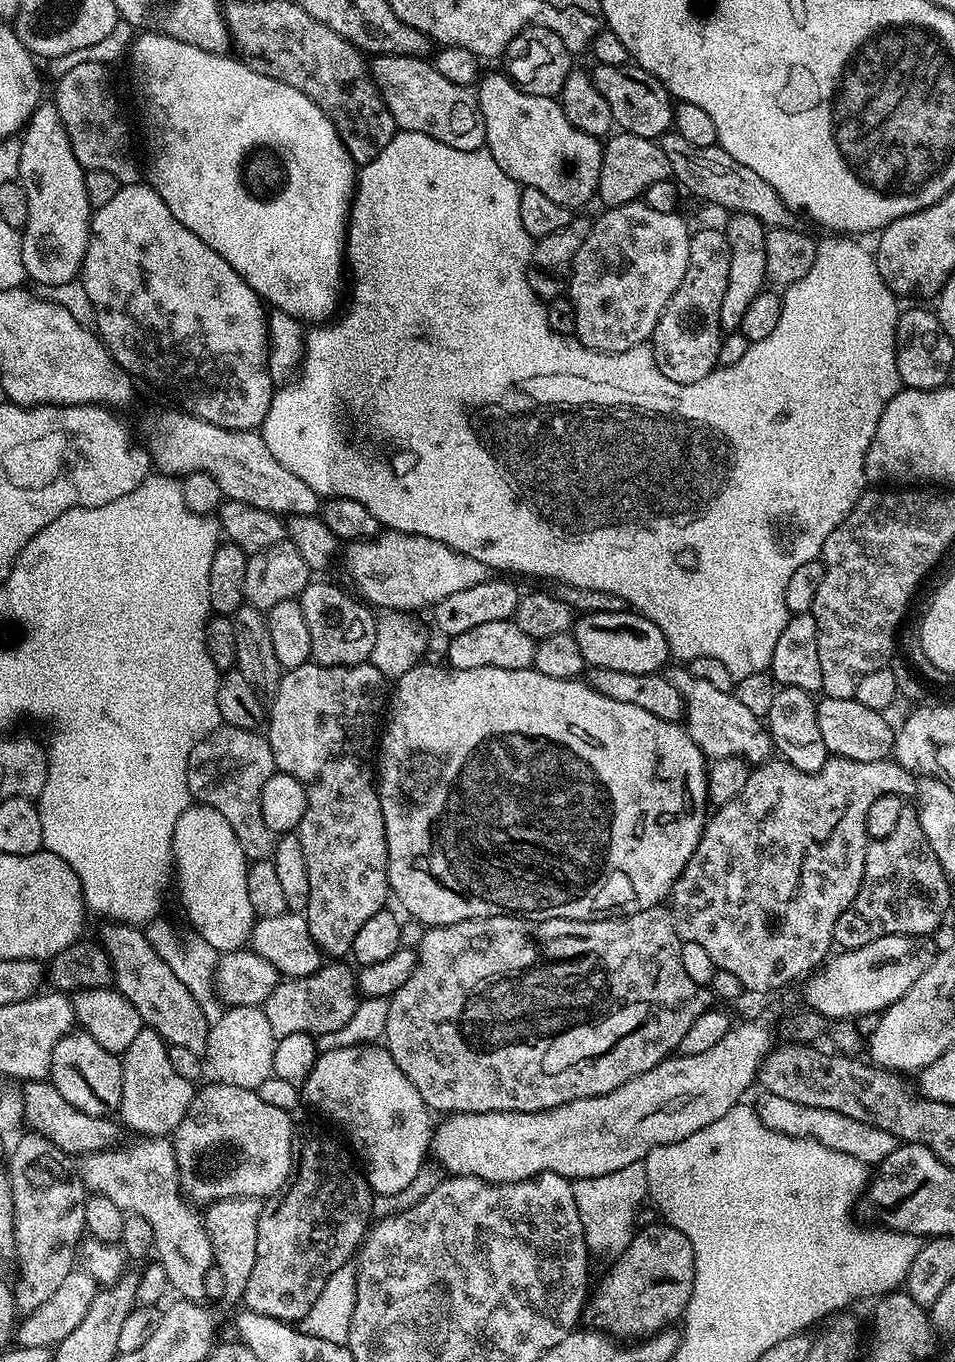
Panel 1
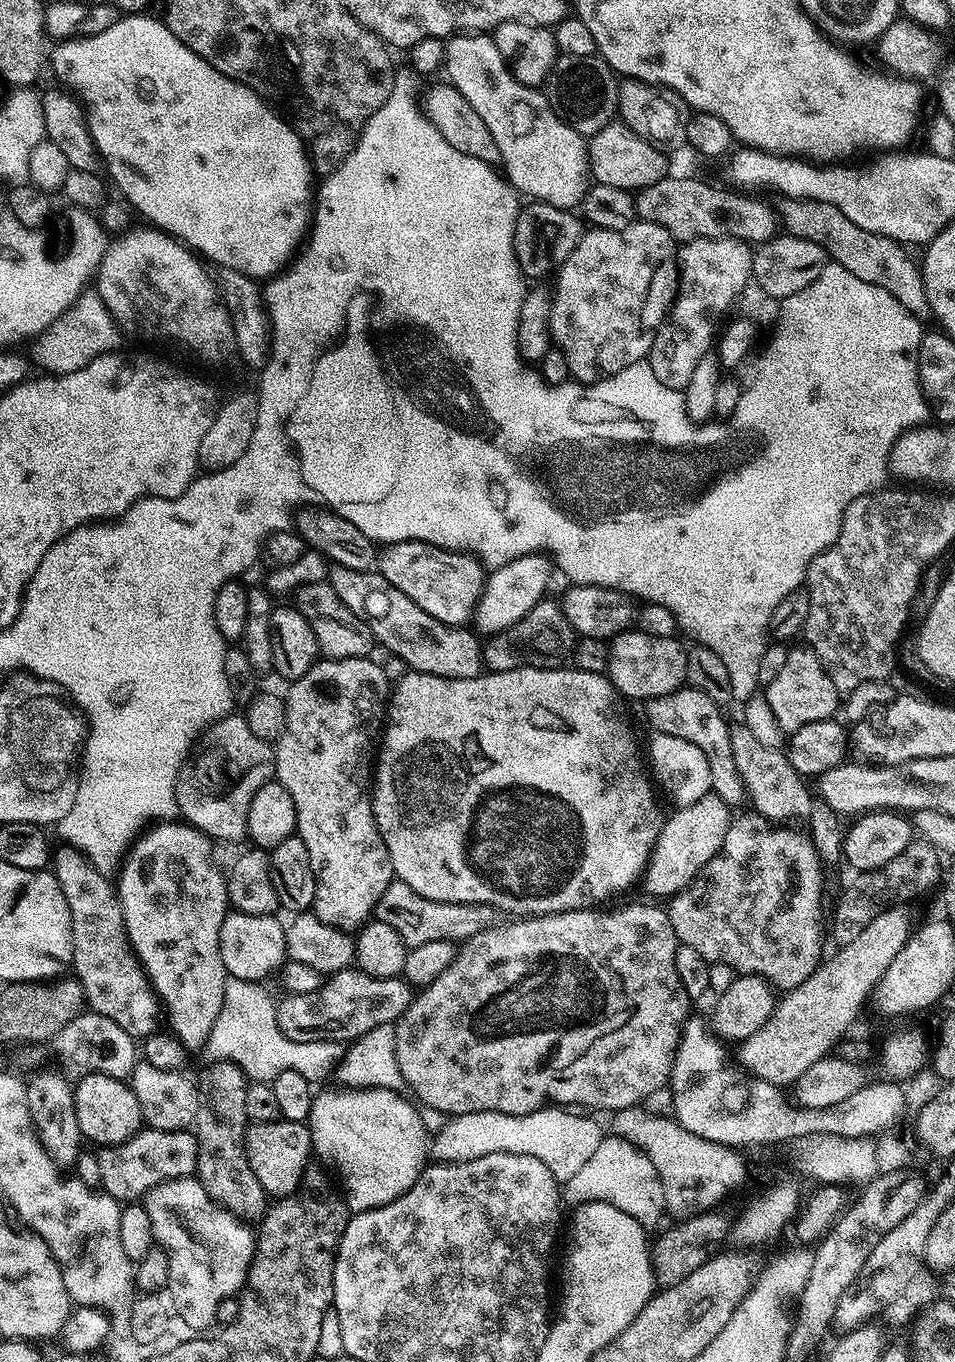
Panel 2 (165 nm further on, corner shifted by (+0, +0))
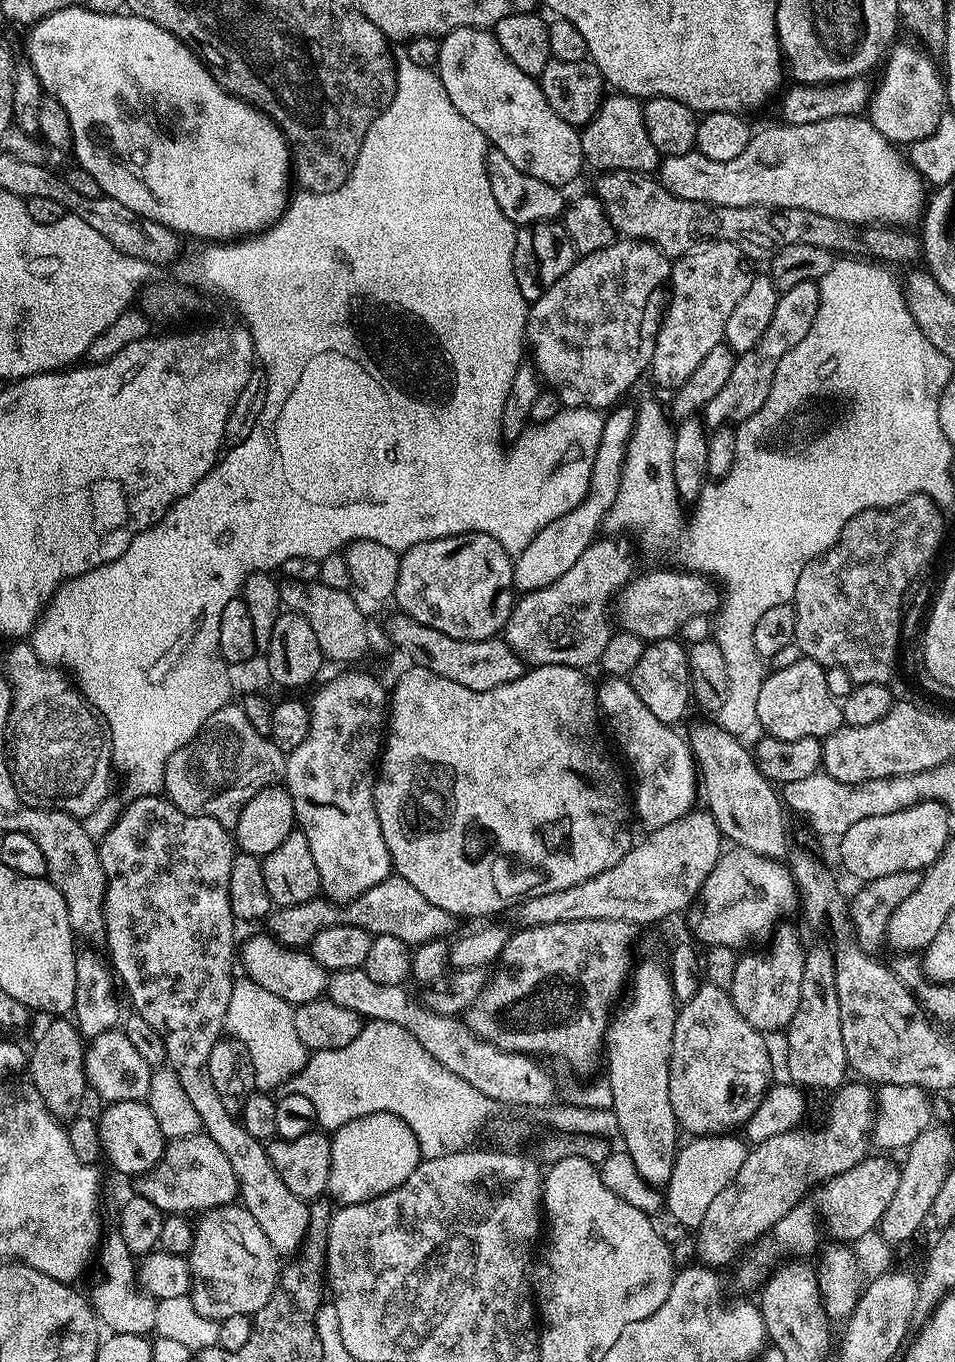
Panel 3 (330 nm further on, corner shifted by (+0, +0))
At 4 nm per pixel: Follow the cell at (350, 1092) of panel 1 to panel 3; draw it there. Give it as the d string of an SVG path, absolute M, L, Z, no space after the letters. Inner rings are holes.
M372 1114L355 1119L331 1133L331 1174L328 1176L329 1197L336 1196L335 1203L361 1204L378 1198L406 1182L420 1165L421 1155L418 1138L394 1114Z

